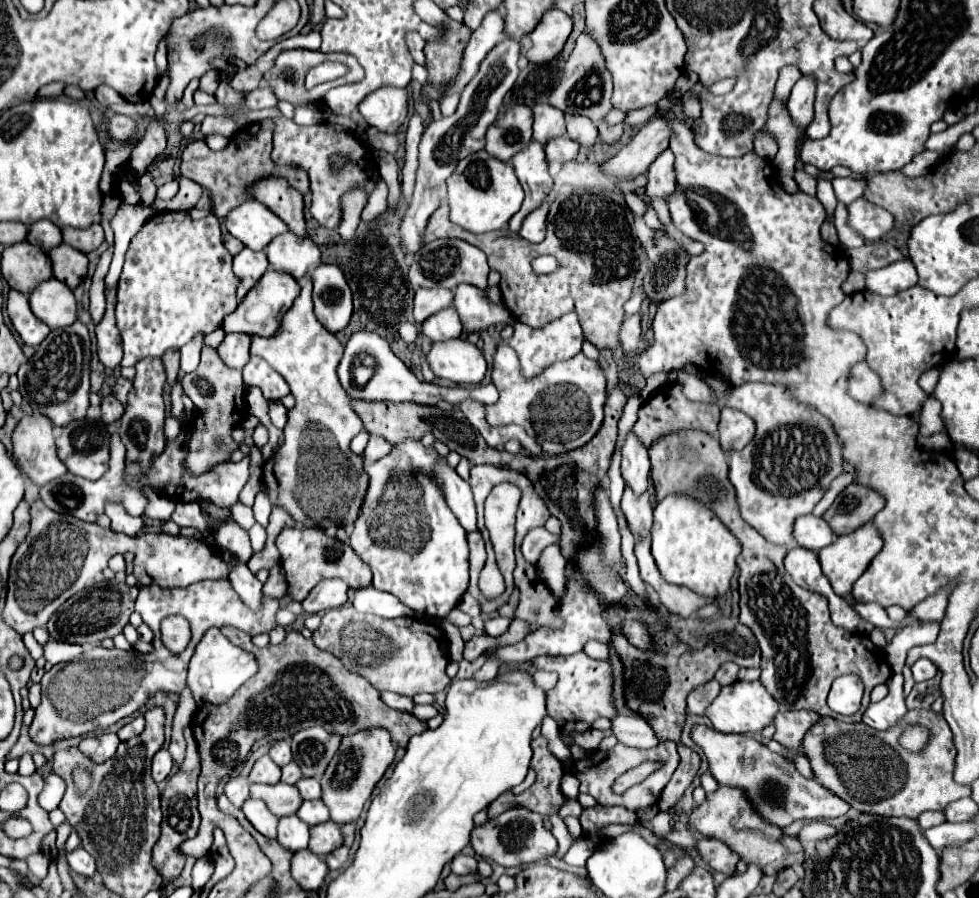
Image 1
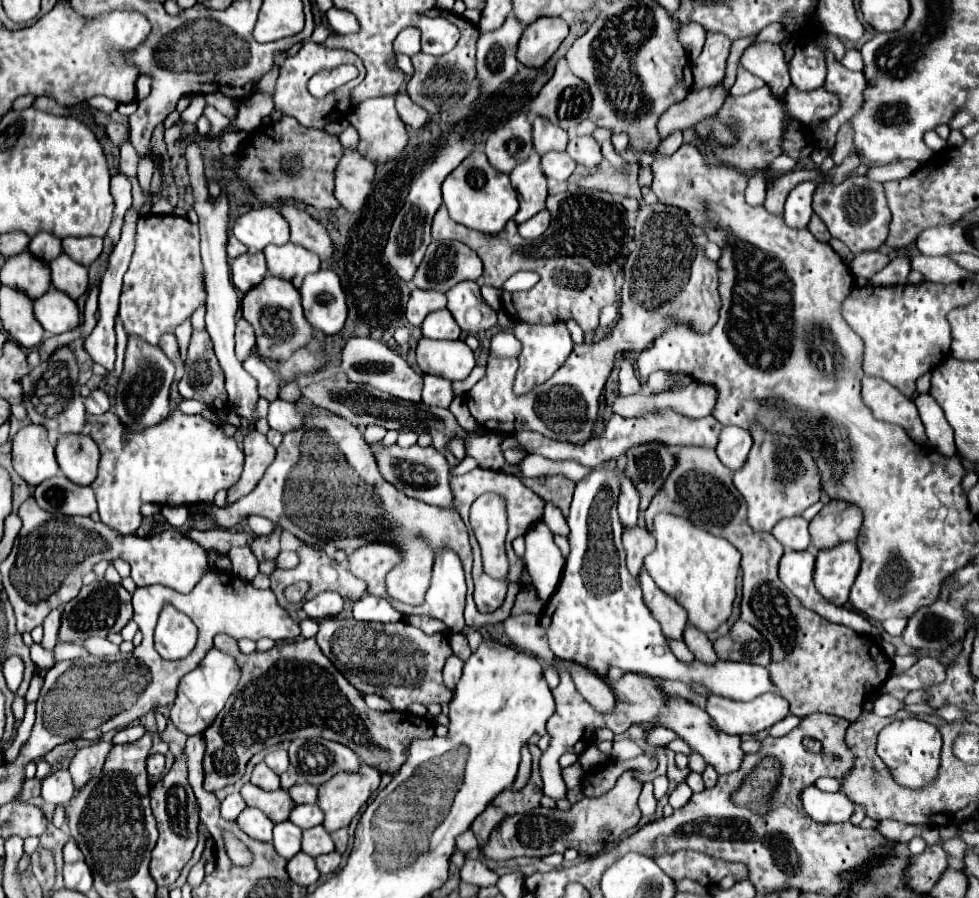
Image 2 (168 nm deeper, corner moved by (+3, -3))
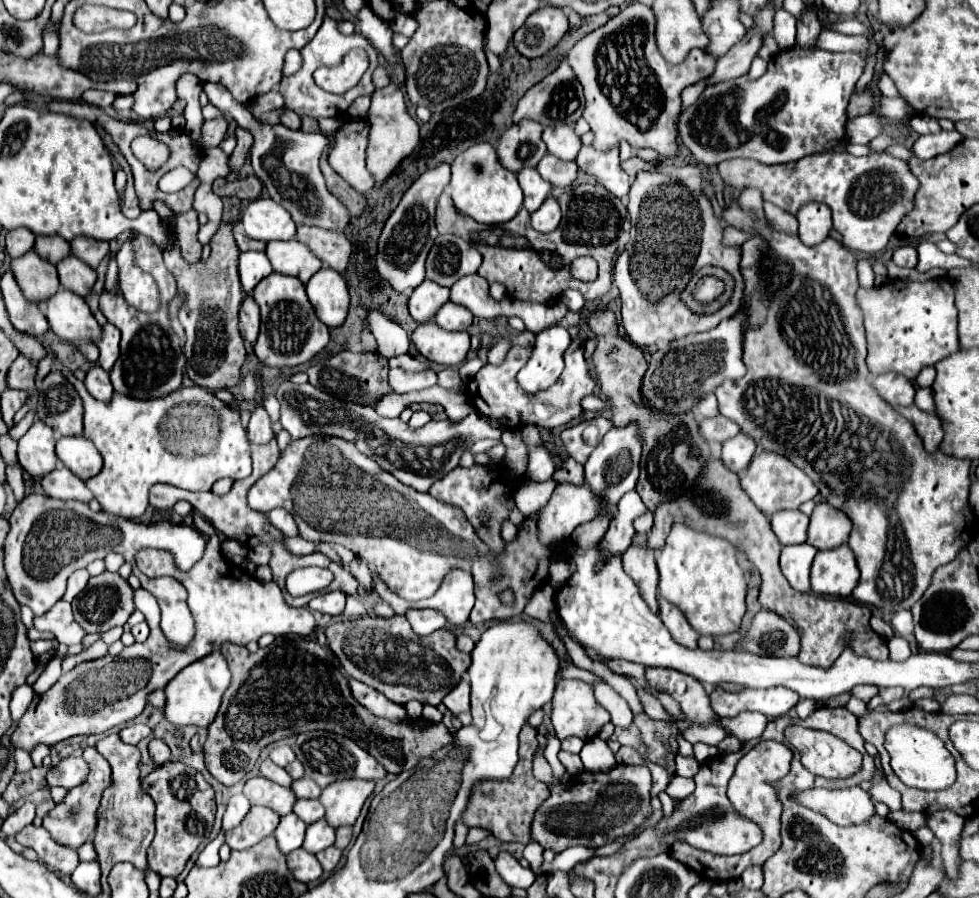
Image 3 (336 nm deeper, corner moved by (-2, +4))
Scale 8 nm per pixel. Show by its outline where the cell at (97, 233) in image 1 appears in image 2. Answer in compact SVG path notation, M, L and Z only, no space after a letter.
M64 238L62 250L74 262L90 266L102 254L102 238Z

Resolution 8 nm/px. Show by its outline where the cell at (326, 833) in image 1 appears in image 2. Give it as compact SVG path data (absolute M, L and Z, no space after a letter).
M314 826L310 830L304 830L302 834L302 852L316 858L318 854L328 854L334 850L334 842L330 834L324 830L324 826Z

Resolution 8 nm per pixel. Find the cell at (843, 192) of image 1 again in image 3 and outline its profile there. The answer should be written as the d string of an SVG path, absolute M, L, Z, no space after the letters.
M953 129L953 131L941 131L937 135L921 135L915 145L913 145L913 155L921 161L937 157L941 153L947 153L949 149L953 149L963 137Z

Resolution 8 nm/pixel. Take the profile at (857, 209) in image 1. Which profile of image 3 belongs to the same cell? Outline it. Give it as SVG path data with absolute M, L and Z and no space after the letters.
M827 151L783 165L729 159L719 163L719 175L725 183L739 191L745 187L761 189L765 201L771 201L793 215L809 201L829 205L833 211L833 227L843 235L843 245L851 251L863 253L877 253L885 249L899 221L911 211L911 201L915 189L919 187L919 181L915 181L913 173L907 169L907 163L887 153L853 157L845 151Z

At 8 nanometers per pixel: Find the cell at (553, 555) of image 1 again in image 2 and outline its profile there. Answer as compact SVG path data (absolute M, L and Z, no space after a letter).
M540 520L526 532L526 554L524 562L532 576L532 584L542 600L548 600L562 576L564 558L554 544L554 532L546 528L546 522Z

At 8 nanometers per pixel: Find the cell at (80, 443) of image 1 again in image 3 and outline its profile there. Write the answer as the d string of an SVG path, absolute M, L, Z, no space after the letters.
M61 437L57 441L57 457L67 469L79 473L83 481L95 477L103 465L99 451L85 437Z

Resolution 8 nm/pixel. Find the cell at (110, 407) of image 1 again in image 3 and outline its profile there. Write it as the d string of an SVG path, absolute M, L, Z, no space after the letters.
M99 365L93 367L93 369L87 373L87 377L85 377L85 387L87 387L87 391L89 391L97 401L107 403L107 401L111 401L111 397L113 397L113 385L111 385L111 381L109 381L109 373L103 371Z

